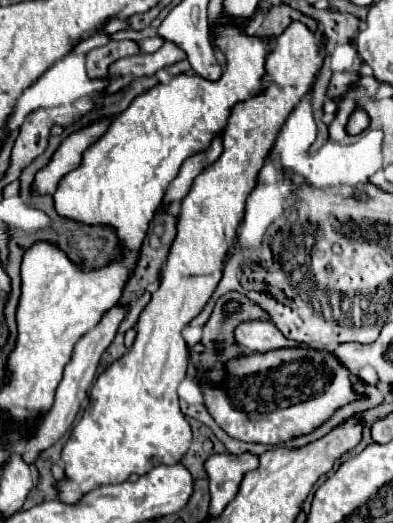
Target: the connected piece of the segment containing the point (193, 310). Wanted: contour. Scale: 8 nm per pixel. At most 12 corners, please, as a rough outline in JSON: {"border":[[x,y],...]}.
{"border":[[323,43],[271,45],[223,155],[195,177],[133,347],[97,377],[59,499],[177,463],[183,329],[211,299],[245,199],[311,91]]}

